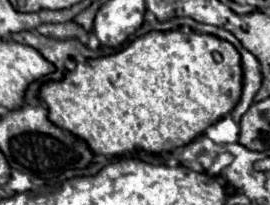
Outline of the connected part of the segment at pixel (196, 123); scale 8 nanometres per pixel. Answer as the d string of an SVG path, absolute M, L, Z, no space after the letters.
M148 32L138 36L122 50L100 56L96 60L88 58L78 62L74 70L66 70L62 80L50 80L40 86L40 100L48 108L48 120L82 138L94 154L116 156L134 150L144 152L170 152L192 142L196 136L204 134L208 126L218 122L222 116L230 114L238 104L242 92L242 66L238 50L216 36L190 32L182 34L170 32Z

